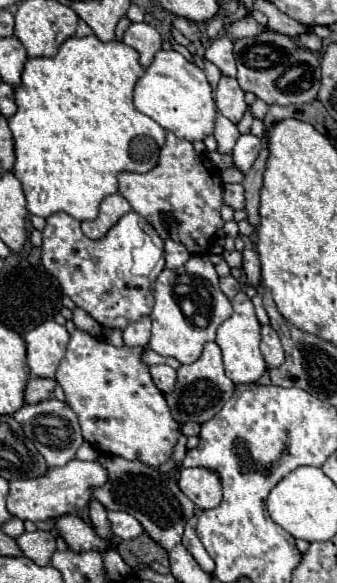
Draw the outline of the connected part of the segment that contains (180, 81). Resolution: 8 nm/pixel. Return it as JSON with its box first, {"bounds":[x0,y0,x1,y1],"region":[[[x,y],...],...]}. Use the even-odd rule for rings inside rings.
{"bounds":[134,49,216,143],"region":[[[170,49],[170,51],[158,51],[152,65],[146,69],[144,77],[136,83],[134,89],[134,105],[144,115],[152,117],[158,125],[162,125],[166,131],[178,135],[180,139],[186,139],[190,143],[202,141],[214,131],[216,123],[216,103],[214,103],[214,89],[206,79],[206,73],[188,61],[182,53]]]}

